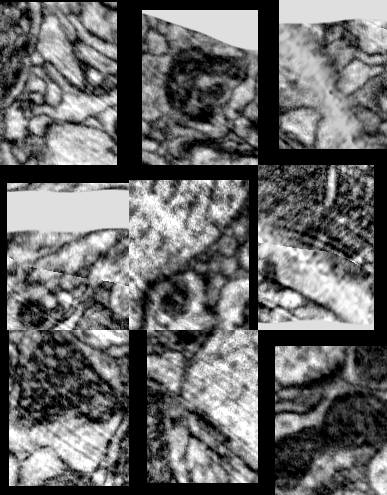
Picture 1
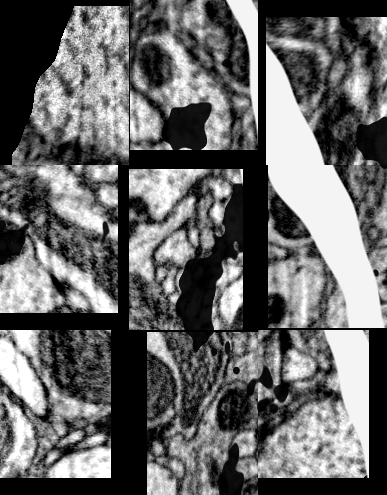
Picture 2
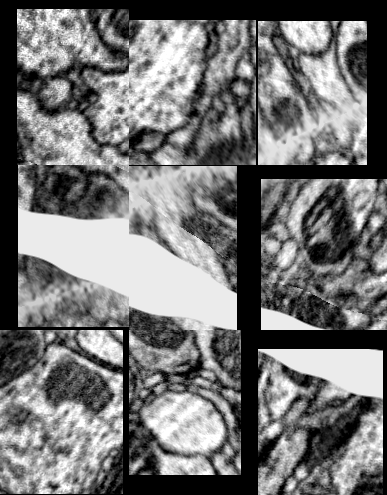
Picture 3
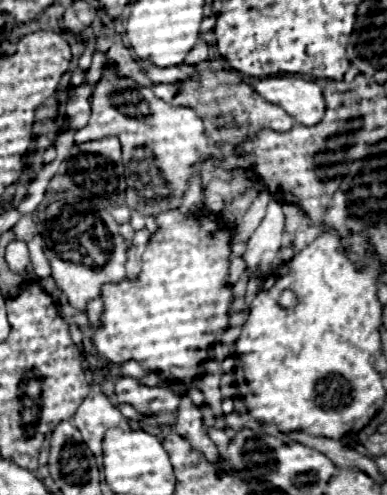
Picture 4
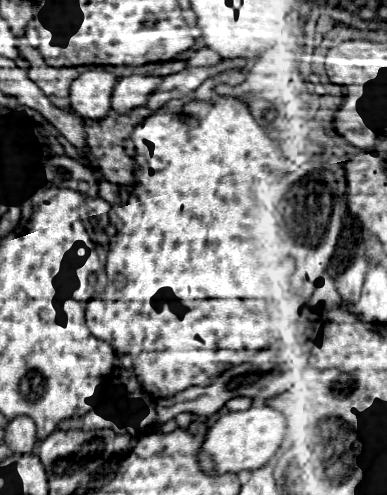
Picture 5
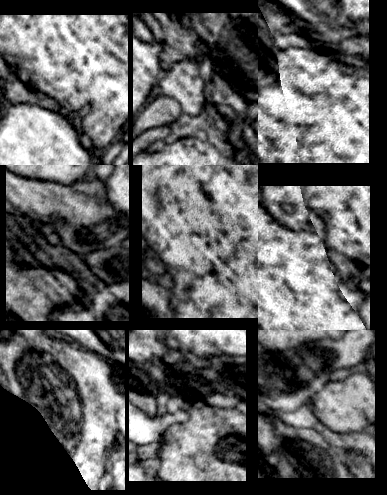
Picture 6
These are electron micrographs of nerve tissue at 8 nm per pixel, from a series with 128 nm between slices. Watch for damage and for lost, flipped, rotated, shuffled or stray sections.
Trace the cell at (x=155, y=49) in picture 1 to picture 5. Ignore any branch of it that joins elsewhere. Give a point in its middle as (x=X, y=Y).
(x=178, y=84)

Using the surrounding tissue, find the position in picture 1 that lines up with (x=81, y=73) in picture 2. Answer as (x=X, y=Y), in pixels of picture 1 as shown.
(x=146, y=185)

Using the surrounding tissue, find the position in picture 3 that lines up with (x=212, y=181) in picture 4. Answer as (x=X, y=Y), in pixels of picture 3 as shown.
(x=199, y=254)

